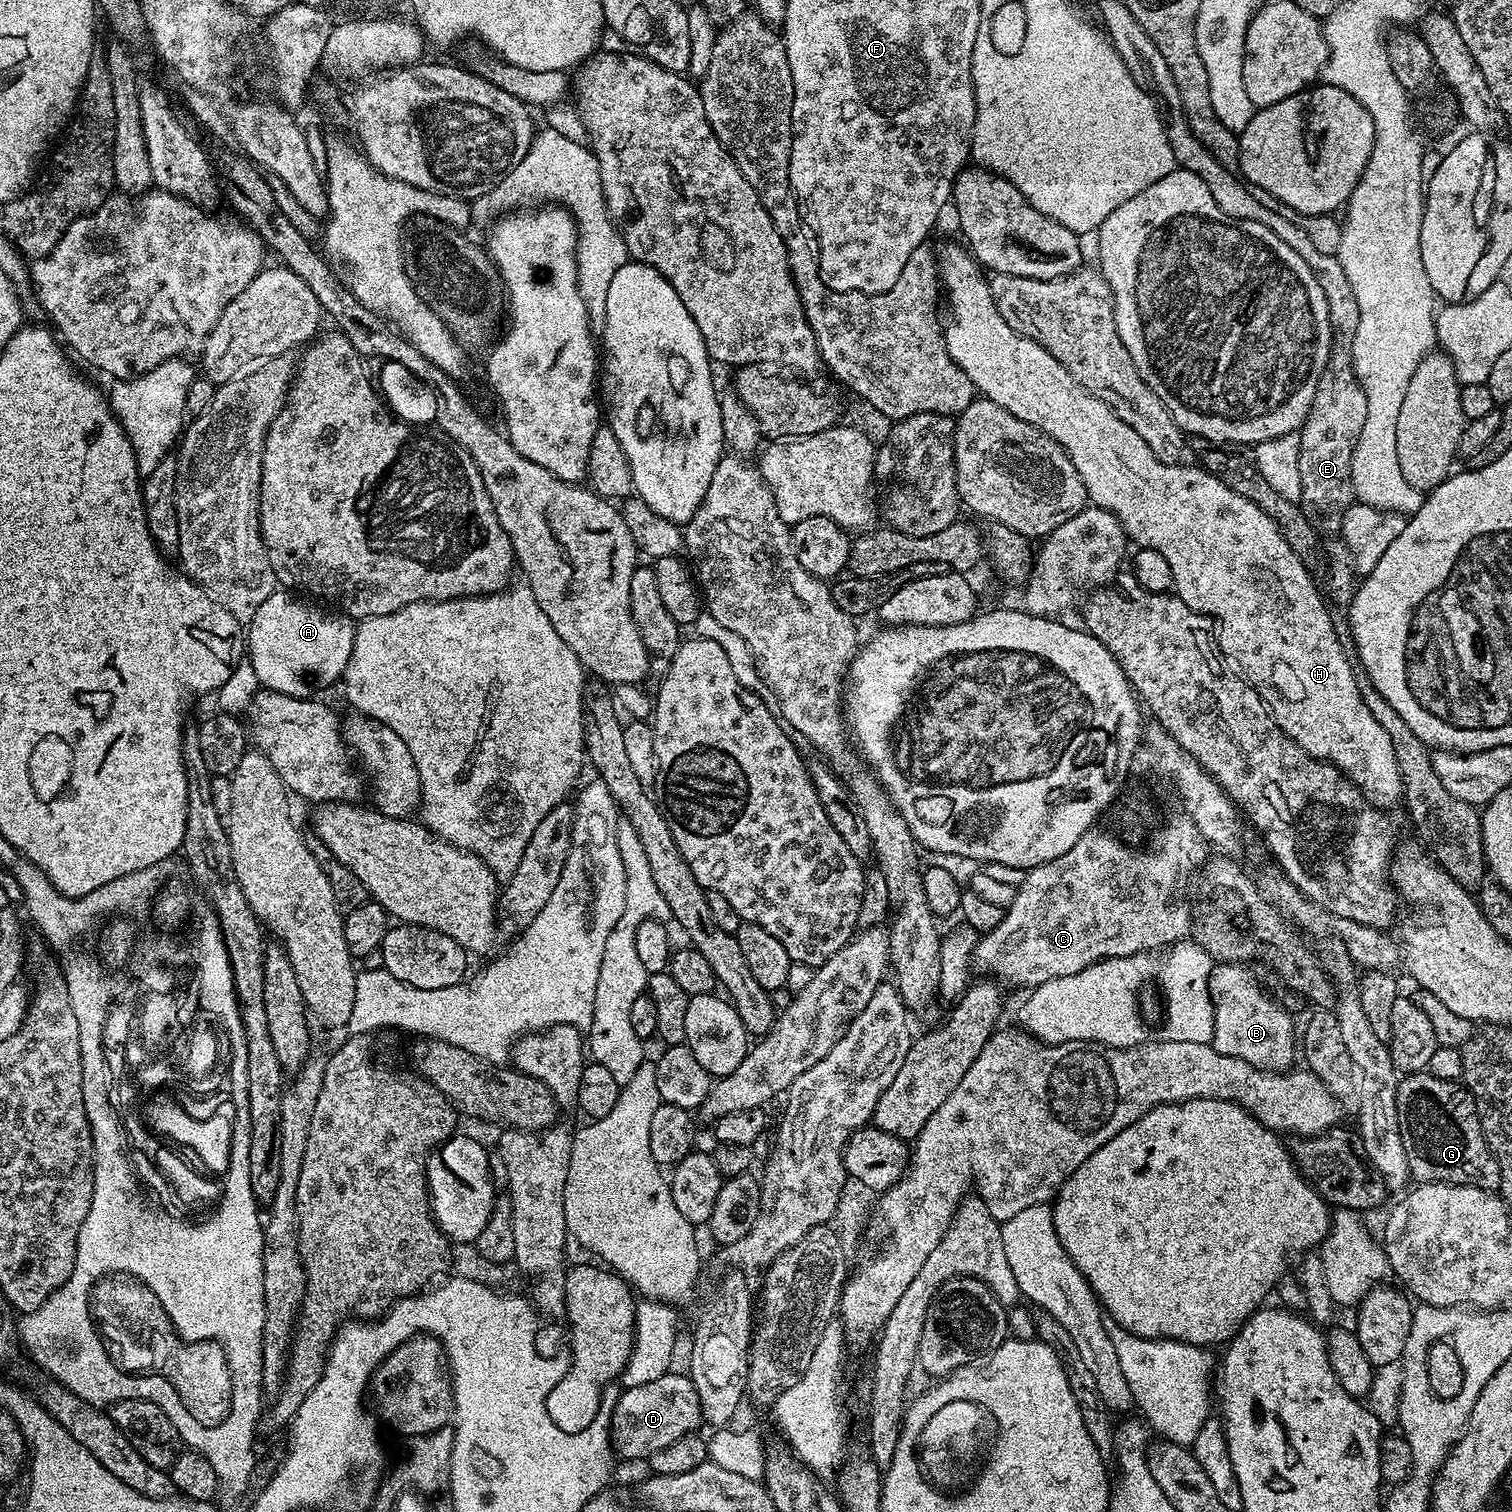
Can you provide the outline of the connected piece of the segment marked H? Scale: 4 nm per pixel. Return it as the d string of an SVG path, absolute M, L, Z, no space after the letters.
M963 243L942 245L940 253L937 251L934 259L940 274L940 282L943 295L946 297L946 304L948 300L948 324L946 320L942 328L944 346L952 361L964 371L966 378L970 378L973 389L983 399L1002 406L1002 410L1010 410L1010 414L1014 414L1014 418L1022 418L1034 425L1038 430L1042 430L1050 438L1054 438L1054 442L1058 442L1064 447L1070 462L1074 462L1074 470L1078 470L1078 478L1082 478L1082 482L1086 486L1086 494L1089 501L1095 507L1114 514L1121 526L1124 527L1125 536L1128 537L1133 545L1136 544L1140 548L1153 548L1162 554L1162 558L1166 558L1166 563L1170 566L1172 587L1175 595L1179 596L1182 602L1186 602L1186 606L1190 606L1190 610L1201 612L1214 622L1216 641L1220 644L1220 651L1235 665L1240 675L1255 688L1257 694L1268 705L1268 710L1276 720L1276 725L1298 747L1306 750L1309 756L1313 756L1315 760L1324 760L1327 764L1334 765L1339 772L1343 772L1348 779L1353 780L1360 788L1360 791L1373 804L1377 806L1392 806L1388 804L1394 803L1396 799L1396 802L1399 801L1402 796L1403 784L1399 776L1398 761L1394 756L1394 747L1390 740L1390 735L1386 734L1381 723L1370 714L1370 710L1363 704L1362 694L1360 693L1361 681L1359 679L1356 680L1357 669L1354 667L1349 653L1344 652L1342 646L1338 646L1338 634L1334 634L1334 622L1330 622L1330 614L1328 613L1329 605L1326 603L1321 589L1320 592L1316 589L1316 584L1312 581L1312 578L1314 578L1313 573L1308 571L1300 560L1300 556L1291 549L1291 544L1281 534L1280 528L1275 524L1274 520L1265 511L1260 510L1258 506L1250 502L1249 499L1244 498L1241 494L1236 494L1234 490L1230 490L1230 487L1226 486L1225 482L1213 476L1203 466L1188 468L1189 465L1187 463L1167 464L1159 460L1146 446L1146 442L1142 442L1142 438L1138 438L1138 434L1134 434L1134 430L1130 426L1126 426L1126 422L1122 422L1122 418L1118 418L1114 414L1114 410L1110 410L1110 406L1106 406L1106 402L1091 396L1065 370L1062 362L1058 362L1058 358L1054 358L1054 354L1050 354L1045 348L1038 346L1036 340L1018 335L1008 325L1006 318L1002 318L1002 314L998 314L996 297L992 294L989 277L986 275L985 269L976 261L975 256L966 250Z

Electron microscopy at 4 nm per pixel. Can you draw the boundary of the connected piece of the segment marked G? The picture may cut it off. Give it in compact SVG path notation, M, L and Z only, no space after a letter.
M1431 1071L1405 1075L1396 1085L1396 1121L1408 1159L1408 1174L1422 1184L1469 1184L1487 1192L1500 1186L1500 1167L1480 1129L1476 1099L1463 1083L1431 1076Z

